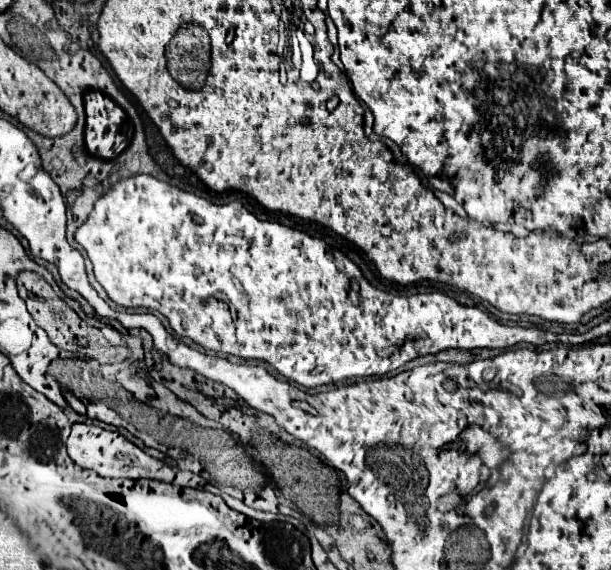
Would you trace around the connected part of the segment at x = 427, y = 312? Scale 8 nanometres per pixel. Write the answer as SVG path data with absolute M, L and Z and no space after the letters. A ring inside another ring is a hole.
M134 175L122 181L116 181L114 185L110 185L106 189L106 193L94 203L92 213L88 215L88 219L78 227L76 231L76 241L86 249L92 265L94 265L94 277L96 281L106 289L108 297L122 307L144 307L144 309L154 309L160 311L168 321L170 327L180 335L180 337L188 337L194 343L198 343L204 349L216 351L216 353L226 353L226 355L234 355L234 357L242 357L242 359L262 359L266 363L270 363L278 373L282 373L286 379L304 385L304 387L318 387L318 385L326 385L326 383L334 383L334 381L342 381L348 377L370 377L370 375L386 375L398 367L402 367L404 363L428 355L428 353L440 353L444 349L476 349L476 347L488 347L488 349L508 349L514 347L518 343L534 343L534 345L544 345L544 343L552 343L552 341L560 341L560 343L569 344L571 346L582 345L589 343L590 333L585 332L586 335L554 335L554 333L546 333L540 329L524 329L524 327L506 327L496 323L494 319L490 319L482 309L478 307L466 307L460 305L458 301L454 301L448 295L442 293L424 293L424 295L410 295L410 297L400 297L400 295L392 295L386 291L376 289L374 285L370 285L360 269L356 265L348 263L348 271L342 267L338 269L336 259L332 255L332 251L328 249L328 245L318 239L318 237L310 237L304 231L298 229L290 229L284 227L280 223L272 223L272 221L260 221L256 215L252 215L240 201L232 201L228 205L214 205L190 191L184 191L180 187L174 187L166 181L160 181L152 175ZM350 277L358 277L360 281L360 305L352 305L352 301L348 299L348 283ZM216 293L224 293L226 301L234 305L236 309L236 321L230 317L228 313L228 303L220 301L220 299L212 299L210 295Z

